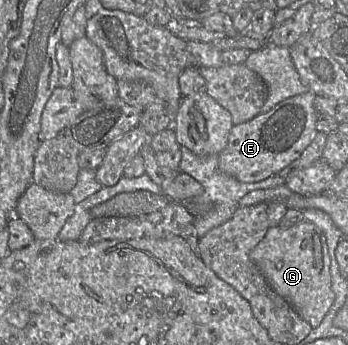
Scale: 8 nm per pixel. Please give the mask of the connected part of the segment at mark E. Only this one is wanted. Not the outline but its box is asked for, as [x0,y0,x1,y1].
[218,91,317,182]

